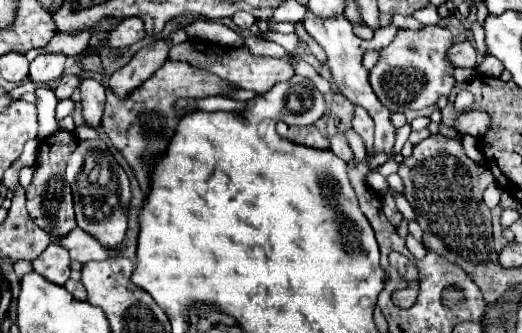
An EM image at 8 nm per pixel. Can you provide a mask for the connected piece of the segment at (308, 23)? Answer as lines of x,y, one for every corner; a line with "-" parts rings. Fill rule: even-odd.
306,16
304,18
304,28
326,50
326,54
328,54
328,66
330,66
330,72
334,76
334,84
338,86
338,90
348,100
352,100
354,104
364,106
368,110
368,114
374,118
374,124
376,124
374,154
380,154
380,152
392,154
392,148
394,148
394,126
390,124
390,110
386,106
382,106
380,100
376,98
376,94
372,92
370,82
368,82
368,70
362,66
362,54
366,50
382,50
384,46
388,46
394,40
398,28
394,24
382,26
380,30
374,32
372,40
358,38
352,32
352,24
344,16
332,16
332,20
320,20
318,16

